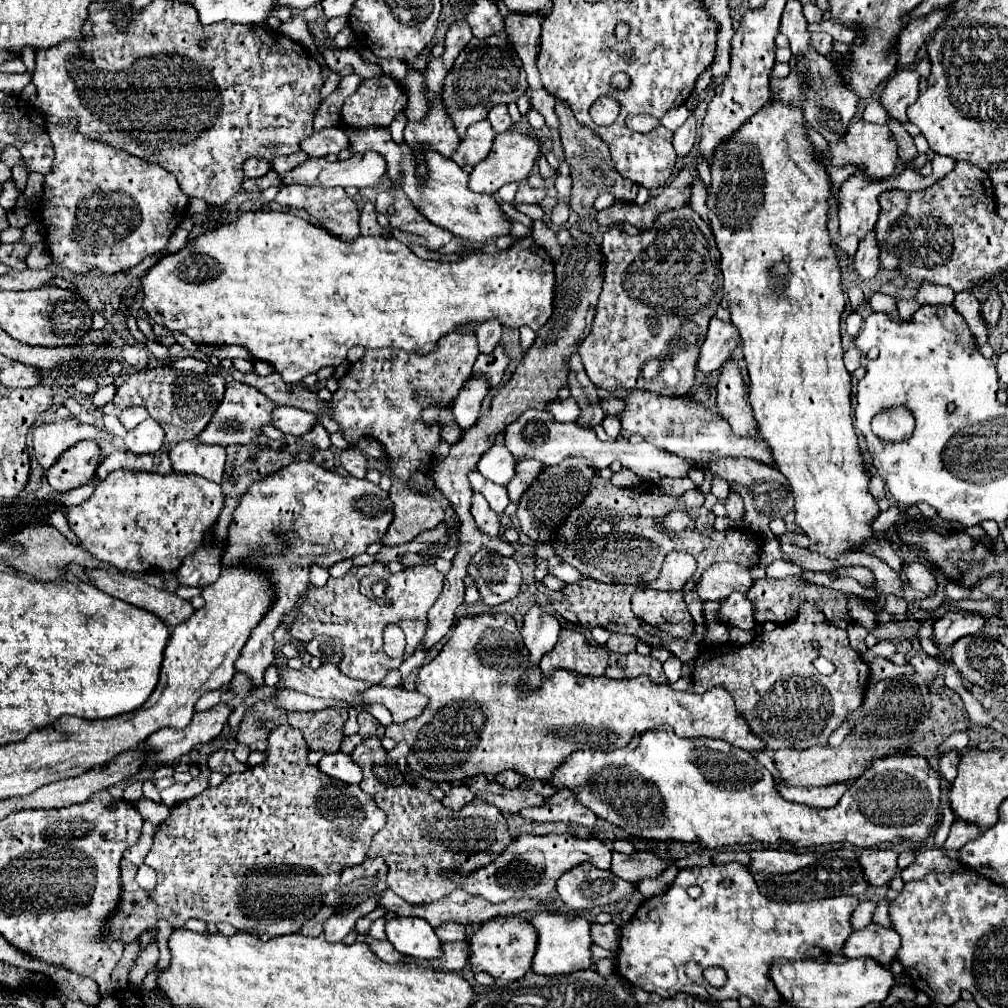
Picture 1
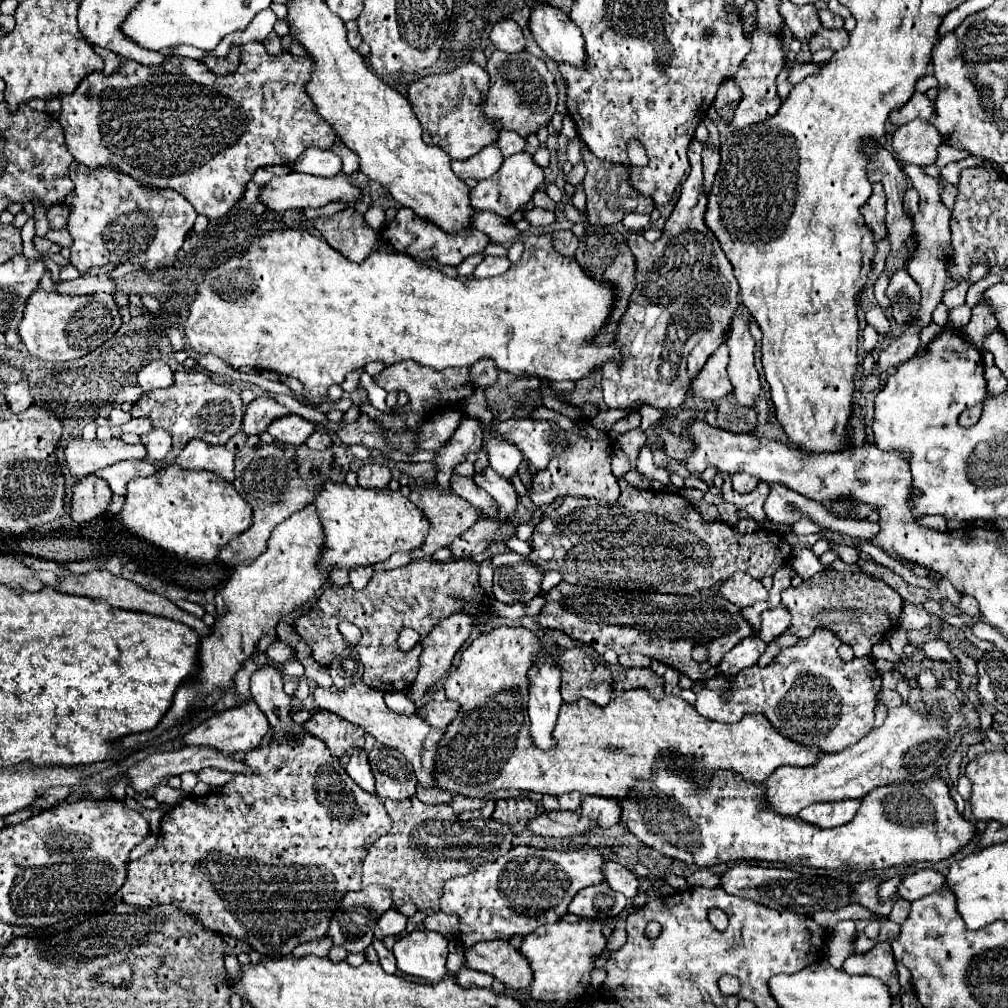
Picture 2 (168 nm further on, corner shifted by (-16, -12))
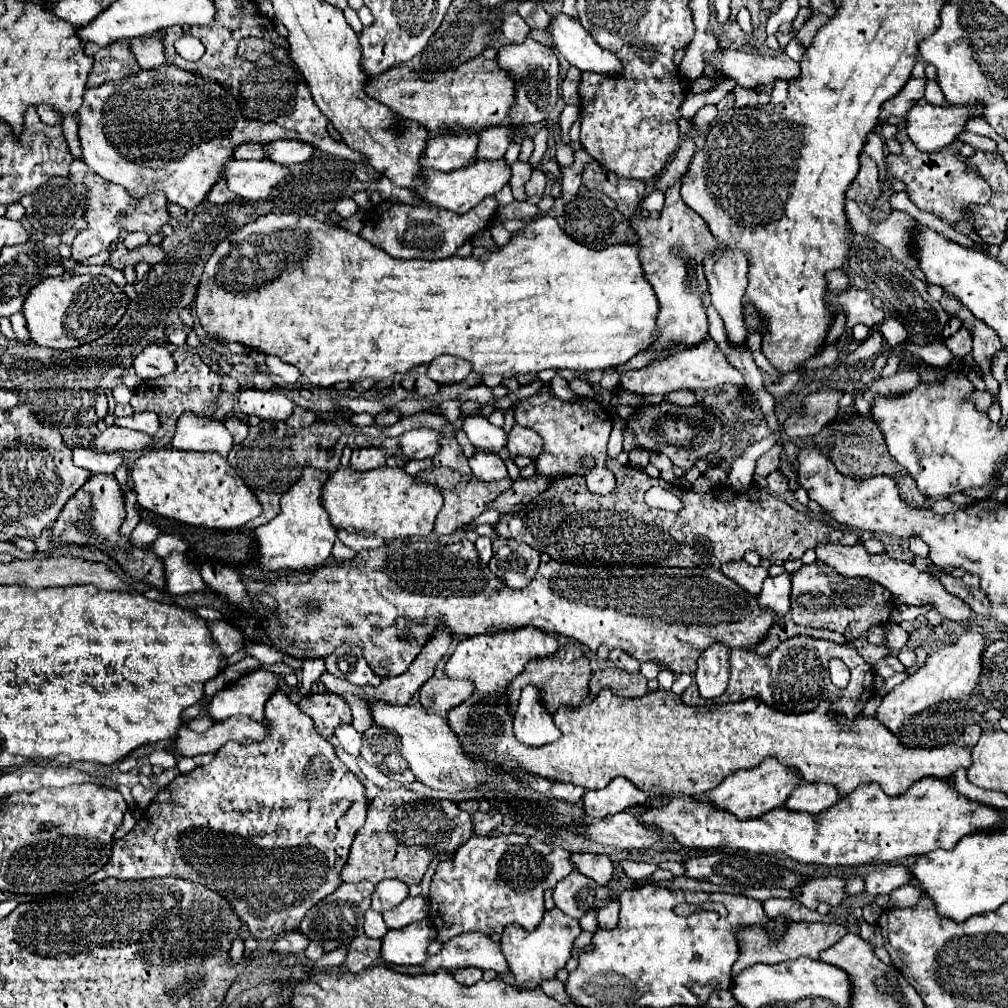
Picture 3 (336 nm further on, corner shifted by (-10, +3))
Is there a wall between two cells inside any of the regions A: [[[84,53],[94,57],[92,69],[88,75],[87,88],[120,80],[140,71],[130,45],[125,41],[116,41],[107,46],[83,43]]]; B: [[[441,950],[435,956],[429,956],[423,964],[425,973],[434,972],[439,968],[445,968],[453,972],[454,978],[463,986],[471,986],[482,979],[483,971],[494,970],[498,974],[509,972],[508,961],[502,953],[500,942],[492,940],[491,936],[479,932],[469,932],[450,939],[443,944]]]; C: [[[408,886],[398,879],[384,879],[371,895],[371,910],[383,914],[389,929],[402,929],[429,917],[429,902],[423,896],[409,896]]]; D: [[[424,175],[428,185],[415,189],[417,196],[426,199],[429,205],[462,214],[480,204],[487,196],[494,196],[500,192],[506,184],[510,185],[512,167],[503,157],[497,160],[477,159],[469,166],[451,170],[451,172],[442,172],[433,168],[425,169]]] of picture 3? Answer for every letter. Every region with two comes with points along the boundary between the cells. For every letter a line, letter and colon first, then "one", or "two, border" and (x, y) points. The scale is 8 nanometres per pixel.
A: one
B: two, border (452, 971), (466, 966), (478, 967), (482, 971)
C: two, border (408, 896), (392, 909), (382, 913)
D: one

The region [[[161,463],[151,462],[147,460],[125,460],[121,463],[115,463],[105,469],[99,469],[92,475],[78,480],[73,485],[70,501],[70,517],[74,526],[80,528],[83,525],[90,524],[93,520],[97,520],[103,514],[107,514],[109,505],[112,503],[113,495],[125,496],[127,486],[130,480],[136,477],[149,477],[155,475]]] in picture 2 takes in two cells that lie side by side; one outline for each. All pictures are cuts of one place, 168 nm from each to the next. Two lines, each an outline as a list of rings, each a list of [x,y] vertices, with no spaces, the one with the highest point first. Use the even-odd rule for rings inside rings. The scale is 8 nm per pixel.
[[[125,460],[121,463],[115,463],[105,469],[95,471],[96,477],[108,483],[109,490],[113,495],[125,496],[127,486],[130,480],[136,477],[149,477],[155,475],[161,463],[147,460]]]
[[[87,475],[78,480],[71,491],[70,517],[73,525],[80,528],[107,514],[112,497],[108,483],[96,475]]]

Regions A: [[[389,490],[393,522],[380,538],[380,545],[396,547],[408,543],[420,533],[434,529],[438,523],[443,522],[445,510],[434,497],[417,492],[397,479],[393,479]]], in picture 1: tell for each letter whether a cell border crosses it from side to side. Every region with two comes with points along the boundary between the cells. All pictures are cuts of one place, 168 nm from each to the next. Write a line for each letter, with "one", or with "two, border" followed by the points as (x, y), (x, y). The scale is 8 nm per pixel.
A: one

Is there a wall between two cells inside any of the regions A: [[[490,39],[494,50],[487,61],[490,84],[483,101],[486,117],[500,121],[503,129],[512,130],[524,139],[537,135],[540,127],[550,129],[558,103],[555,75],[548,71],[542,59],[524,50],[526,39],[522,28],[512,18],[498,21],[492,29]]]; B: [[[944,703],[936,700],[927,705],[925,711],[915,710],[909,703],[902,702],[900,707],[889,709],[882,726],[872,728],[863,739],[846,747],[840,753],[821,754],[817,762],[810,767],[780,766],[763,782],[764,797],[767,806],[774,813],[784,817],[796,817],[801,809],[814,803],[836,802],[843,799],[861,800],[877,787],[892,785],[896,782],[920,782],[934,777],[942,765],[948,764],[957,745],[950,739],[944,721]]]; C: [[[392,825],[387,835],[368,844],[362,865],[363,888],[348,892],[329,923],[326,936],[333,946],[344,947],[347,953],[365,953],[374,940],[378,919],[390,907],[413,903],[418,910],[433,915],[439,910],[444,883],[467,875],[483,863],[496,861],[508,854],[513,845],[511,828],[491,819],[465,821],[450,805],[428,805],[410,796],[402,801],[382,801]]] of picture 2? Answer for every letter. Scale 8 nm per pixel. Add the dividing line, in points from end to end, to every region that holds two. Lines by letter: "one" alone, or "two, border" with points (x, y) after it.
A: two, border (494, 49), (506, 52), (525, 50)
B: one
C: two, border (363, 886), (372, 883), (383, 886), (389, 892), (393, 905)

